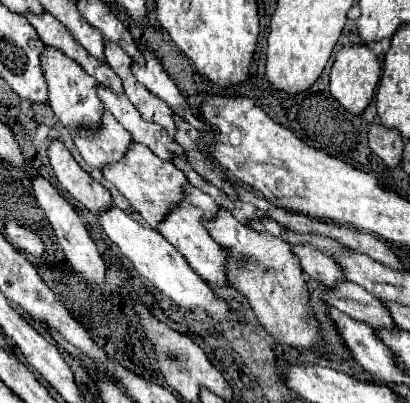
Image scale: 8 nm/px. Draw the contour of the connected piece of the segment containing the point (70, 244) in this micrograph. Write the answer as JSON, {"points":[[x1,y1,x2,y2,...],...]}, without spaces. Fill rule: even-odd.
{"points":[[39,176,39,178,33,180,33,192,35,192,37,204,43,208,47,220,51,222,51,226,53,226,53,230,55,230,55,234,57,234,57,242,61,244,61,248,63,248,63,252,65,252,65,258,67,258,67,262,71,264,71,268,73,268,77,274,81,274,81,276,83,276,87,282,91,282,91,284,103,284,103,282,105,282,105,272,107,272,105,262,103,262,103,258,99,256,97,246,95,246,95,242,91,240,91,236,87,238,89,232,87,232,85,224,81,222,77,210,75,210,75,208,51,186,51,182,45,180,43,176]]}

